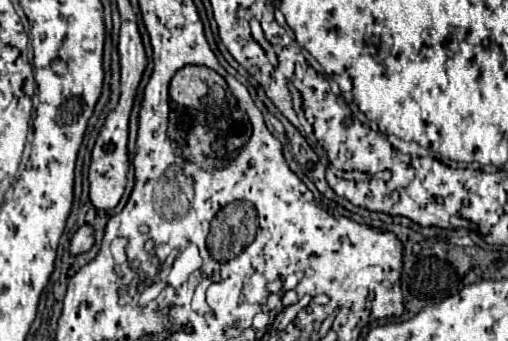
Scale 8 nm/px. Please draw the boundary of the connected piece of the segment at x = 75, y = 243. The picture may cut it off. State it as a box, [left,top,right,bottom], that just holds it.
[70,225,94,255]

